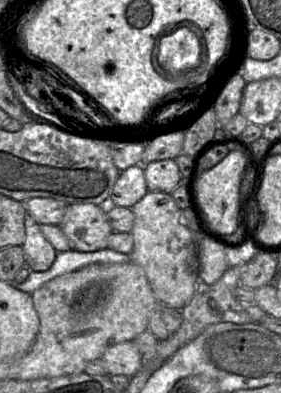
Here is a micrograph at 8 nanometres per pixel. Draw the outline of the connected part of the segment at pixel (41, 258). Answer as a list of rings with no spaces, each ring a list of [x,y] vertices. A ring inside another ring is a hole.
[[[26,213],[25,241],[21,246],[25,264],[33,271],[46,271],[54,263],[57,251],[41,232],[39,223]]]

